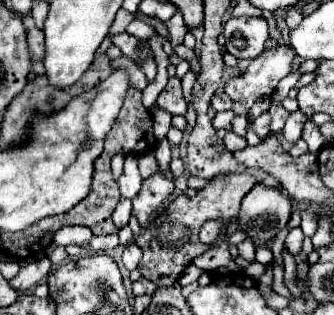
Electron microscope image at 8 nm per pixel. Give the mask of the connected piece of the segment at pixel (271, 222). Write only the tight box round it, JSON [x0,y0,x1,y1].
[239,184,293,240]

